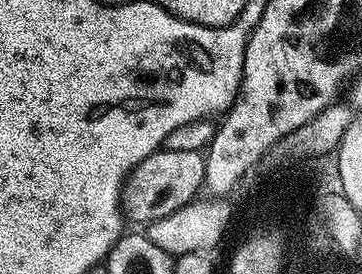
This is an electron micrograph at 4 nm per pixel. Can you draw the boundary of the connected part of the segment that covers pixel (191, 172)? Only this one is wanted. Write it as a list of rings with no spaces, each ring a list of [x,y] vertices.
[[[158,149],[129,170],[129,176],[121,185],[121,214],[128,222],[130,219],[133,223],[148,225],[197,199],[197,190],[204,187],[205,156],[202,152],[175,153]]]

